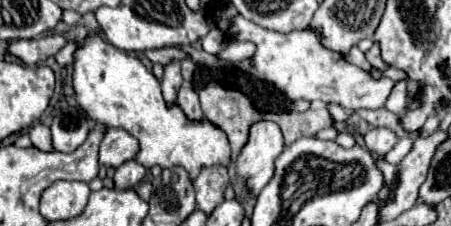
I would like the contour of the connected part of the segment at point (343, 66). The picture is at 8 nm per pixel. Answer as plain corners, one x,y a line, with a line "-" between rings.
242,16
232,18
232,34
226,34
230,40
252,40
256,44
256,54
252,64
258,72
260,80
274,84
280,92
284,92
290,100
322,100
326,104
338,104
348,112
360,108
382,108
394,82
390,78
372,78
370,72
350,64
342,54
326,50
314,30
300,30
292,34
280,34
274,30
266,30
248,22

